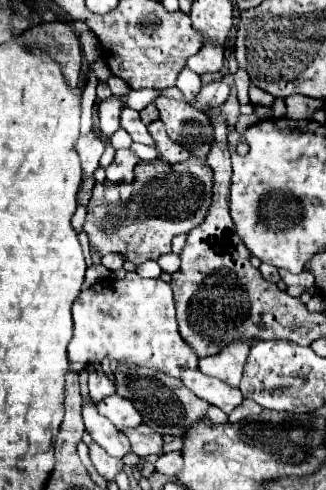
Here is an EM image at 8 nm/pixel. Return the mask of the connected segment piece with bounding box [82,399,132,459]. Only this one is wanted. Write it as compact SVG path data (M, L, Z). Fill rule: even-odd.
M90 399L84 401L84 425L86 425L86 431L92 435L92 439L104 447L112 457L124 457L128 455L132 449L130 449L130 441L128 437L118 431L106 417L102 417L98 413L98 409L90 403Z

